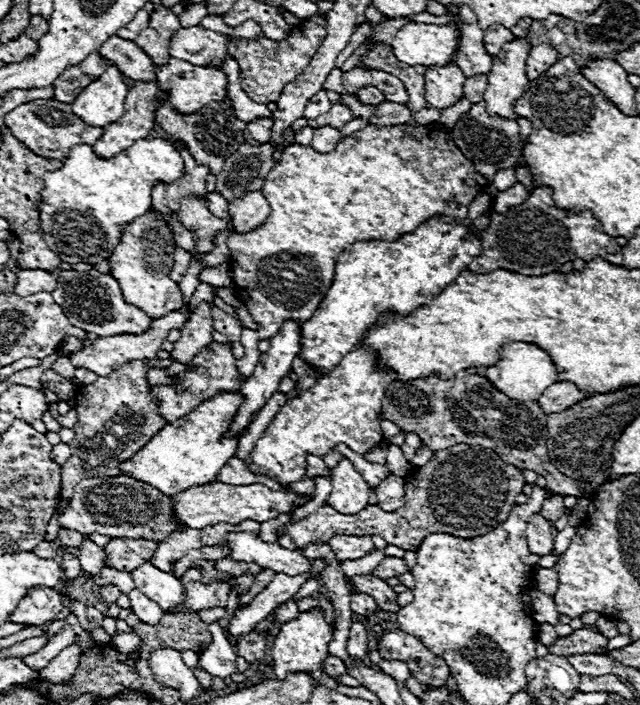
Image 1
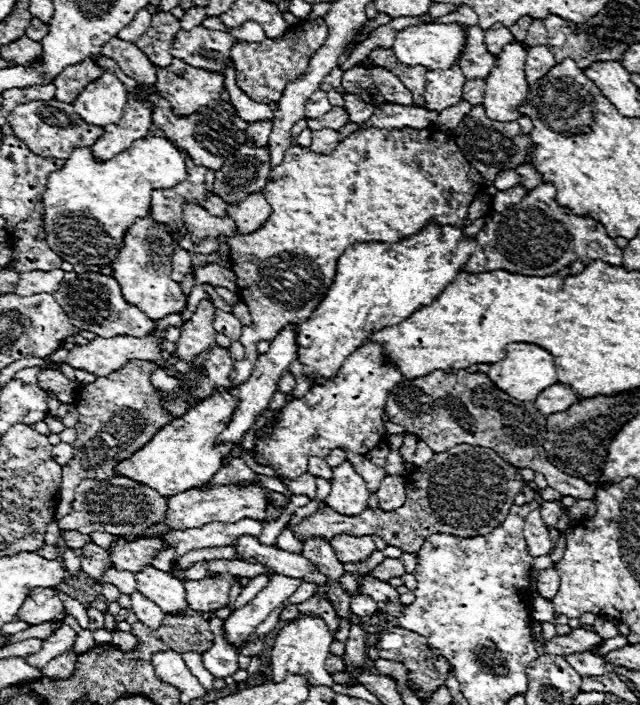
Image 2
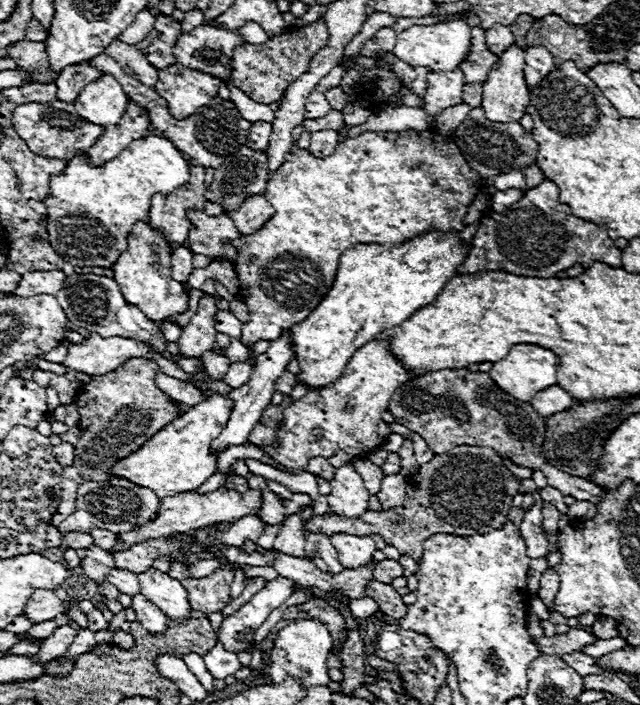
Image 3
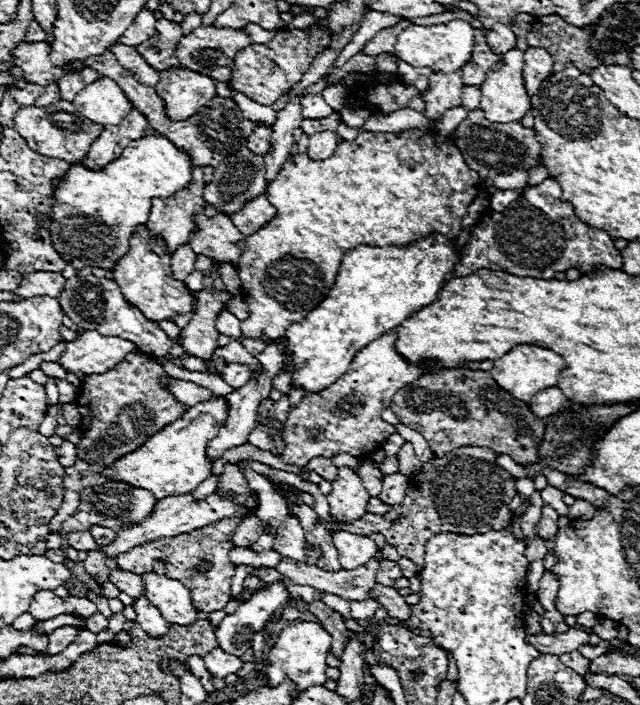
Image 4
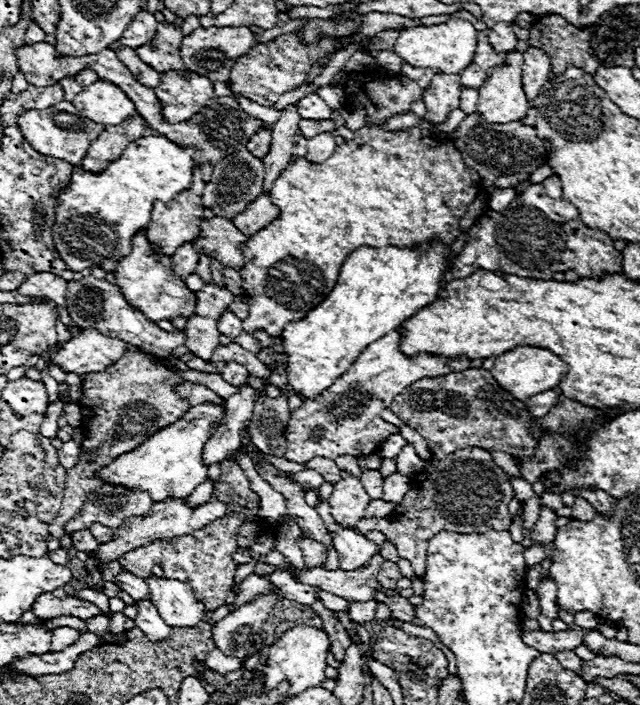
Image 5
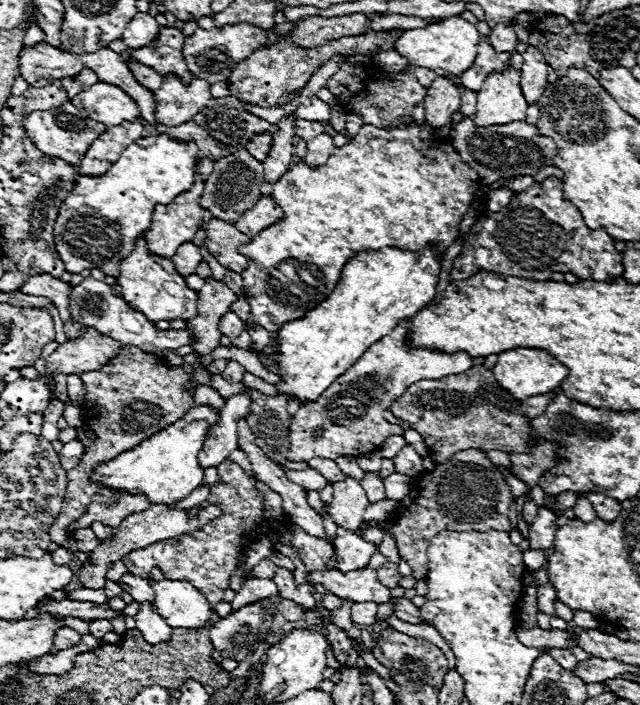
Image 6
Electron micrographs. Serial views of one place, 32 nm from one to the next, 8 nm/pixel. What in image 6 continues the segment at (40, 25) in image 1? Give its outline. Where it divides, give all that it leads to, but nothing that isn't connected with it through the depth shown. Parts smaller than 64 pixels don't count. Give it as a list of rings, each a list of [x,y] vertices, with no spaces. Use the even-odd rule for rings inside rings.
[[[32,24],[32,26],[26,30],[24,46],[34,46],[34,44],[38,44],[38,42],[44,42],[44,32],[42,32],[36,24]]]

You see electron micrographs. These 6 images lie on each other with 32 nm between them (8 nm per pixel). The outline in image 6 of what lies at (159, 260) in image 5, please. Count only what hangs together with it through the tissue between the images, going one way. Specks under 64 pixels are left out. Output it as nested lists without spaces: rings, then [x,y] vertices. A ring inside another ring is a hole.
[[[140,236],[140,240],[136,240],[136,248],[132,250],[132,254],[120,262],[120,276],[116,278],[116,284],[120,286],[122,298],[132,308],[136,308],[144,316],[148,316],[148,320],[152,320],[152,322],[174,320],[174,318],[190,320],[196,316],[198,294],[186,286],[182,276],[176,274],[170,258],[156,256],[148,250],[144,236]]]

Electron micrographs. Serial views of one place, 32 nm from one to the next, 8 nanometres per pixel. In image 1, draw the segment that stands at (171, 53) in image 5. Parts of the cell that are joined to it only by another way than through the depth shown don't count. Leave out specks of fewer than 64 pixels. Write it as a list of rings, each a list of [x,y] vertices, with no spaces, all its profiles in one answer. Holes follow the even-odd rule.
[[[156,4],[154,12],[150,12],[150,24],[144,32],[140,32],[140,36],[136,36],[136,44],[152,58],[152,62],[156,64],[164,64],[170,56],[168,56],[168,40],[172,38],[172,34],[180,28],[178,16],[162,6]]]

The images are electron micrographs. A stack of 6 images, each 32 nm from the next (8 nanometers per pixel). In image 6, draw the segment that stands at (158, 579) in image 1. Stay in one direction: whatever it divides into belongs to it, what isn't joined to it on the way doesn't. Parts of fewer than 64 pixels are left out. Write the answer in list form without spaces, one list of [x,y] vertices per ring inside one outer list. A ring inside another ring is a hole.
[[[148,580],[154,590],[154,606],[172,628],[200,628],[210,622],[212,610],[206,598],[184,580]]]

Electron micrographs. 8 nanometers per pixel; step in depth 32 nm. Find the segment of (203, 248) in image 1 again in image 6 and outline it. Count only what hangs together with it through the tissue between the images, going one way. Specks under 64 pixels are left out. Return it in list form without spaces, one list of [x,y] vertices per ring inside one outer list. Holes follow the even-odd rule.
[[[212,218],[204,224],[206,230],[206,250],[224,266],[234,272],[242,272],[248,266],[246,256],[238,252],[242,244],[248,244],[250,238],[236,230],[234,224],[226,224],[220,218]]]

